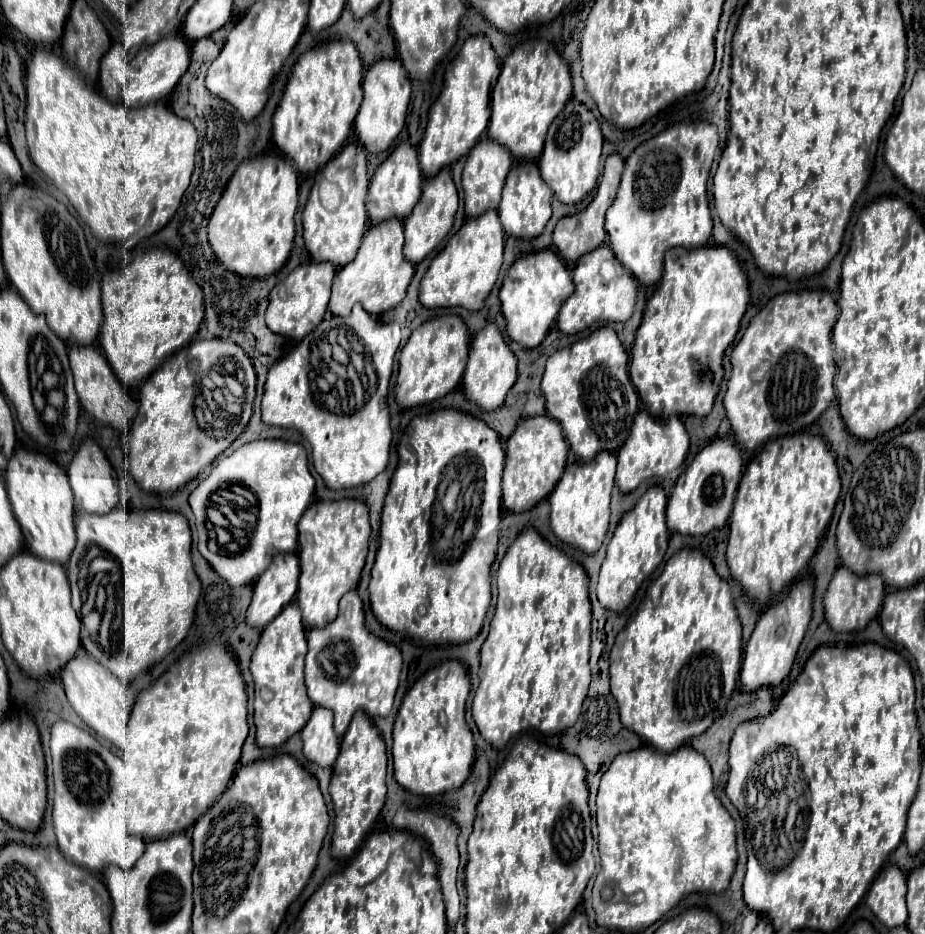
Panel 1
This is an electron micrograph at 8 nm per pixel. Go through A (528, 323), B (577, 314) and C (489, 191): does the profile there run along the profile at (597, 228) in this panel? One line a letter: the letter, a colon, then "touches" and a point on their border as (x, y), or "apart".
A: touches (560, 256)
B: touches (588, 251)
C: apart

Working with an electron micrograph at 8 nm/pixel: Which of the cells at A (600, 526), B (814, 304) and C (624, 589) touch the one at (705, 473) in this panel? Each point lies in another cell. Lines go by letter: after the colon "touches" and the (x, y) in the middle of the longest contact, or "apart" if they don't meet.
A: apart
B: touches (736, 444)
C: touches (665, 516)

